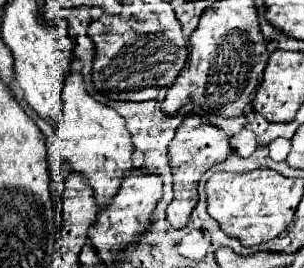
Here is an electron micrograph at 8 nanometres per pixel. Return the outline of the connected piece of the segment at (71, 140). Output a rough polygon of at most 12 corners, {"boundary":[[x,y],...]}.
{"boundary":[[81,72],[63,90],[49,162],[69,162],[111,204],[133,170],[123,118],[87,94]]}

